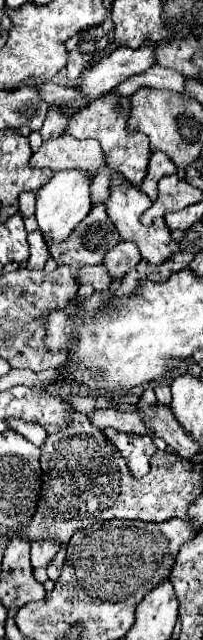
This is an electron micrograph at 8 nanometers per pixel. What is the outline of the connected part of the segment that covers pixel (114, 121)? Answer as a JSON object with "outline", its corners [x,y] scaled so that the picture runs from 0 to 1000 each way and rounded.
{"outline":[[[557,145],[507,148],[488,155],[468,155],[429,170],[399,170],[389,177],[350,180],[340,195],[330,195],[330,208],[350,208],[379,217],[478,217],[498,223],[498,233],[527,245],[527,258],[576,270],[596,267],[606,277],[685,292],[685,286],[714,280],[724,273],[724,258],[734,258],[734,245],[744,245],[744,233],[734,233],[734,220],[724,211],[704,208],[645,208],[626,202],[626,188],[645,175],[640,152],[576,152]]]}

